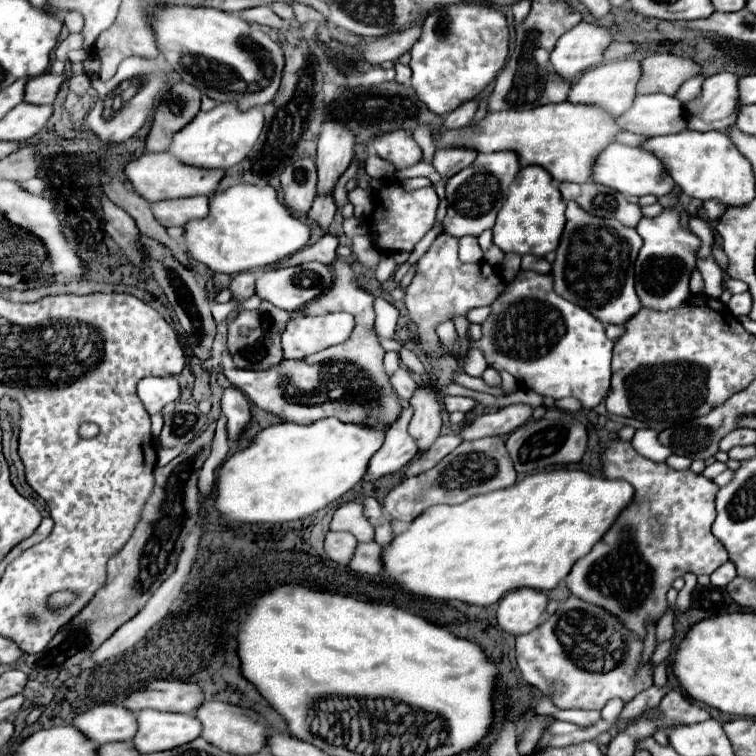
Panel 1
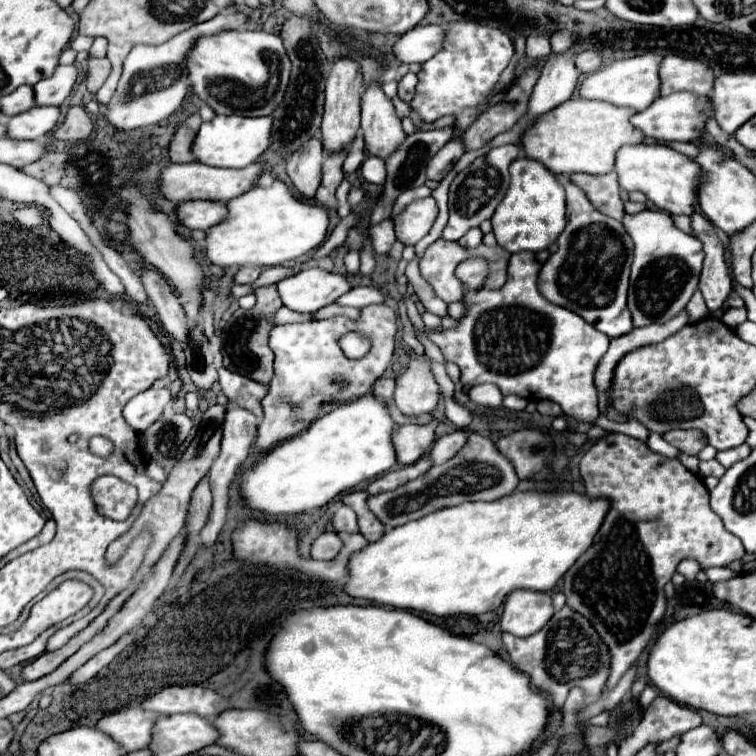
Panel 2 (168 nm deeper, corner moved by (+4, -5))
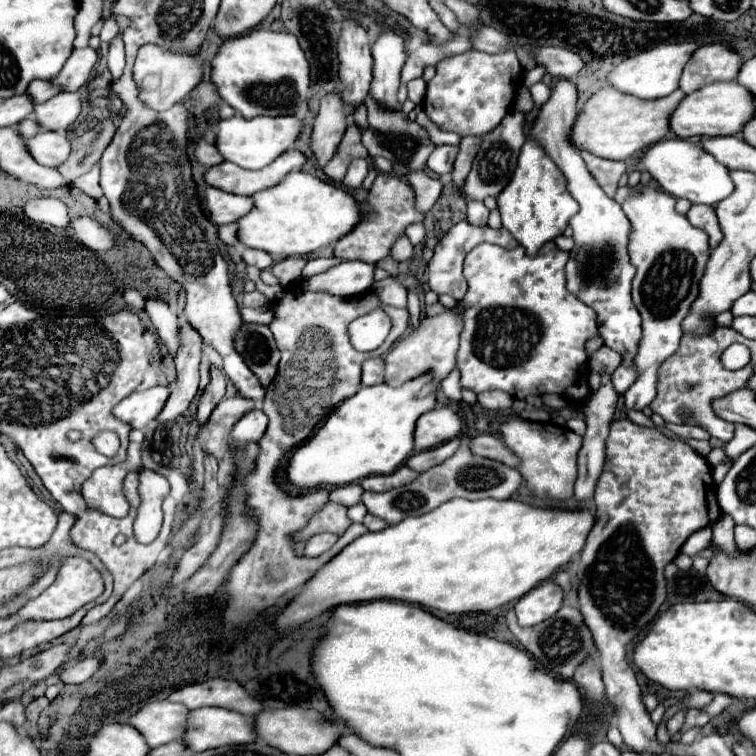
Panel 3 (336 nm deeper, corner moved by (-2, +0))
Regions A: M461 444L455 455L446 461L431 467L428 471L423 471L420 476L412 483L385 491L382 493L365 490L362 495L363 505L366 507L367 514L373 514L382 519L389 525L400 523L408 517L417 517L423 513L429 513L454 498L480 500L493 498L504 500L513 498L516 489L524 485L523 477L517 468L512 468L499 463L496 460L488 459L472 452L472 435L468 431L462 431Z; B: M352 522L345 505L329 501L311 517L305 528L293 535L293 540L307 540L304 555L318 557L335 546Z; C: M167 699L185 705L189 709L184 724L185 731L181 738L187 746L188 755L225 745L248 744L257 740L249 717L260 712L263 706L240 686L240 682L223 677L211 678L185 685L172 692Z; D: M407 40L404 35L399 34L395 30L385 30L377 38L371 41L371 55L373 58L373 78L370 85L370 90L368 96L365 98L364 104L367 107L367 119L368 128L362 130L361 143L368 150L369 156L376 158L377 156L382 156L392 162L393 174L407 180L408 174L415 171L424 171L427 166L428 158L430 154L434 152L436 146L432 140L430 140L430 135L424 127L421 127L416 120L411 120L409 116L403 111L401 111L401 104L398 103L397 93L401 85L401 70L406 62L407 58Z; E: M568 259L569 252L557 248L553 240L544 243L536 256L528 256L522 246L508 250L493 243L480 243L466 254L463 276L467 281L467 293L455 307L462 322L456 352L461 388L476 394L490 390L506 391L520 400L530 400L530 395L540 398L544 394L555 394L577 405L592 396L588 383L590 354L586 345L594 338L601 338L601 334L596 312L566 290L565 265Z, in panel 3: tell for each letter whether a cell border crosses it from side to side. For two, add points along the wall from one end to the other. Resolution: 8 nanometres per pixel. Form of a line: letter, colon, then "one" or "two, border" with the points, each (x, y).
A: one
B: two, border (338, 536), (332, 532), (319, 532), (306, 539)
C: two, border (189, 710), (200, 706), (216, 706), (235, 710), (248, 718)
D: two, border (369, 93), (383, 108), (400, 110)
E: one

